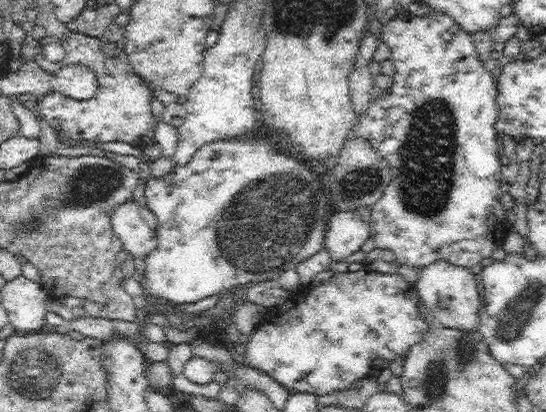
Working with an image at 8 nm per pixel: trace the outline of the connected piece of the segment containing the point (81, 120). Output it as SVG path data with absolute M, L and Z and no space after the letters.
M111 18L106 25L104 37L117 43L117 56L107 58L100 51L101 38L83 35L72 31L67 31L65 35L51 36L45 35L44 41L55 41L63 45L66 57L63 63L35 63L49 77L57 77L57 73L69 65L81 65L94 73L96 79L96 92L93 97L86 100L78 100L73 96L51 90L49 88L41 97L39 111L47 123L55 129L61 140L71 141L73 139L87 139L91 141L124 141L133 146L151 146L154 143L154 127L157 125L159 117L153 115L153 101L157 101L155 89L149 87L149 82L145 83L145 78L129 61L129 56L125 51L125 26L119 25L115 18Z

